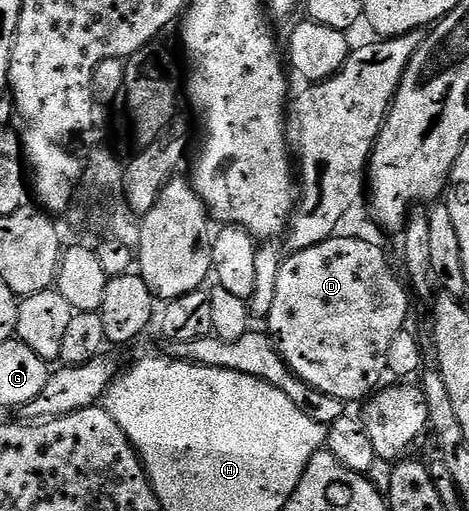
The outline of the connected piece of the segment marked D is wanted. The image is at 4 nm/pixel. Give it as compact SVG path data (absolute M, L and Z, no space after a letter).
M332 237L326 239L321 245L290 254L287 257L289 259L279 269L279 277L275 281L275 296L271 299L271 316L267 319L268 325L271 326L272 332L270 331L270 334L273 336L284 362L291 367L292 373L301 381L308 383L316 391L327 394L335 401L341 401L341 399L366 400L383 383L381 382L383 375L386 376L388 374L387 358L389 357L389 347L393 344L393 339L408 326L407 310L411 307L410 301L407 300L409 291L405 283L405 288L403 288L402 281L395 276L395 271L391 268L391 263L387 260L386 253L387 251L384 248L377 245L369 245L366 241Z

